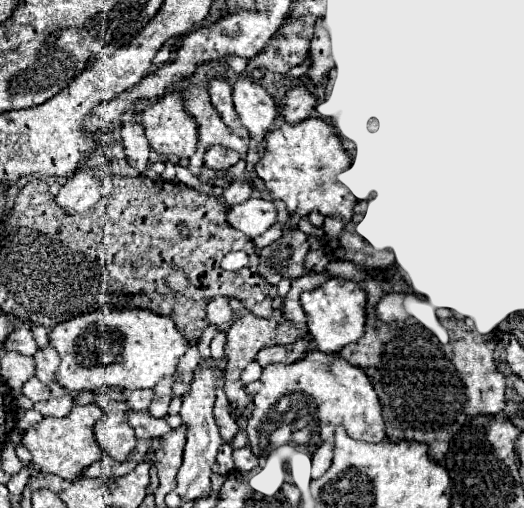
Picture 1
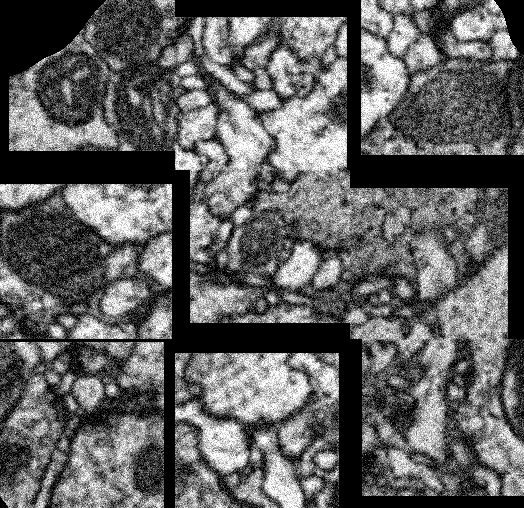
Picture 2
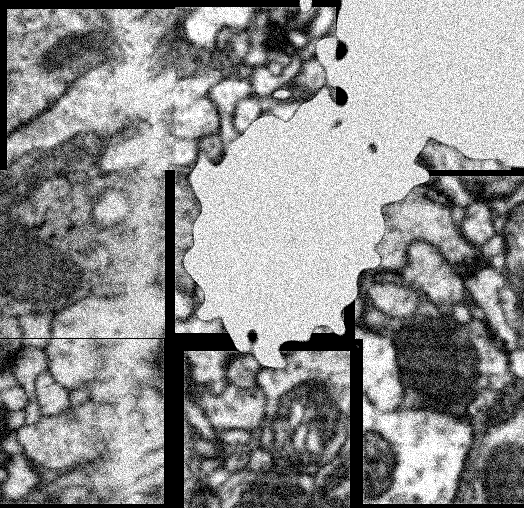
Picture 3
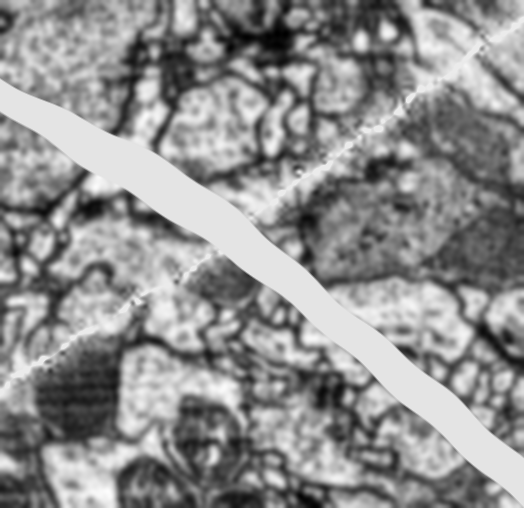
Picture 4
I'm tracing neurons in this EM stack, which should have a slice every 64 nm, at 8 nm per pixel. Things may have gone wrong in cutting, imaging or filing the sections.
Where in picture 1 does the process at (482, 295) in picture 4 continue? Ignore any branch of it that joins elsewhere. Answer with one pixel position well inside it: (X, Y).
(22, 342)

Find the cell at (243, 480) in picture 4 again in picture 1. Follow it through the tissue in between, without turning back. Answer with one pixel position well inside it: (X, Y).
(243, 459)

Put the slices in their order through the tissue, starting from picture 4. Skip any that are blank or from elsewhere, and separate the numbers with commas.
4, 3, 2, 1

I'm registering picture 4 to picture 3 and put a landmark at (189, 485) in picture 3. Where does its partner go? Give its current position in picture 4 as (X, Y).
(320, 505)

